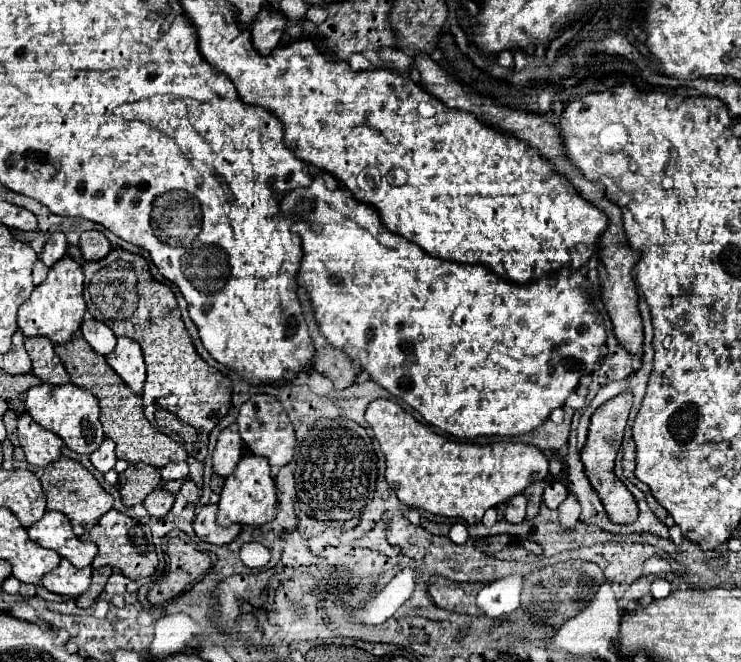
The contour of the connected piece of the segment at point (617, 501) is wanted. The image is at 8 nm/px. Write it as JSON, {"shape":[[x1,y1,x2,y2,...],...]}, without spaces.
{"shape":[[620,393,614,399,606,401,602,407,598,407,592,415,590,421,590,433,586,439,586,445,582,449,582,463,584,463,584,473,590,481,590,485,596,489,610,521,614,523,634,523,638,517,638,505,636,499,632,497,632,493,624,487,624,483,614,475,614,459,616,453,620,449,622,437,624,437,624,429,626,429,626,421,628,421,628,413,632,409,632,393]]}

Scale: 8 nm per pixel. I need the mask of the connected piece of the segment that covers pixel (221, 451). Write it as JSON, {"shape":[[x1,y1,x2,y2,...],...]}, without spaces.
{"shape":[[232,423,218,435,218,443,212,455,214,471,222,477,228,477,238,465,240,455,242,455,242,437,238,433,238,425]]}

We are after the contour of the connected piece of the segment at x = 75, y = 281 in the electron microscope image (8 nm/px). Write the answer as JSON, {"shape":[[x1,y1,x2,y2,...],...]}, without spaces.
{"shape":[[68,255,62,257,62,261,56,261,48,271,46,281,34,287,32,295,22,303,18,311,18,327,24,333,24,337,44,335,52,343,68,341,74,335,74,331,80,329,84,311,86,311,82,291,84,291,82,267]]}

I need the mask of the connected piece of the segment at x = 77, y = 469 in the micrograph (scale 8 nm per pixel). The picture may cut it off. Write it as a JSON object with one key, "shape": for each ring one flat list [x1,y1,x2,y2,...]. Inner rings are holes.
{"shape":[[60,457,58,461,44,467,40,481,42,481,42,489,46,493,46,509,64,513,70,519,76,535,84,535,88,529,92,529,98,523,98,519,104,513,108,513,114,505,112,495,100,487,100,483,94,479,94,475,90,471,86,471,78,461,68,459,68,457]]}

